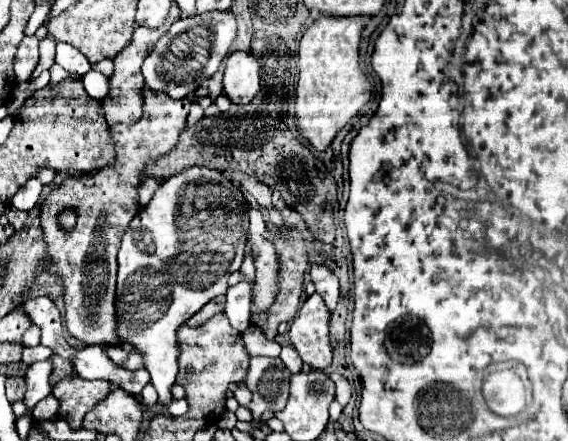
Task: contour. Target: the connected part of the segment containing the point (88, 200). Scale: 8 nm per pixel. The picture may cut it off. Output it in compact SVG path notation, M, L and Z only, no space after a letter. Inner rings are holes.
M143 89L143 115L139 121L135 121L133 125L111 125L111 137L115 141L115 151L117 151L117 159L115 165L101 169L97 173L79 173L79 175L71 175L67 177L59 187L55 187L43 201L41 205L41 229L43 229L43 241L45 241L45 249L47 249L47 259L49 259L49 273L51 275L59 275L63 279L63 301L65 301L65 325L67 331L83 341L85 345L101 345L101 347L109 347L109 345L119 345L119 335L117 335L117 315L115 315L115 283L117 283L117 251L119 251L119 243L123 233L129 227L129 221L143 209L137 201L139 197L139 185L143 179L143 171L147 165L153 165L157 159L165 157L179 139L179 133L185 127L185 119L187 113L191 109L191 101L189 97L183 99L173 99L163 91L151 91L151 89ZM73 205L77 209L77 229L73 231L71 237L61 235L59 227L57 227L57 213L67 207Z

